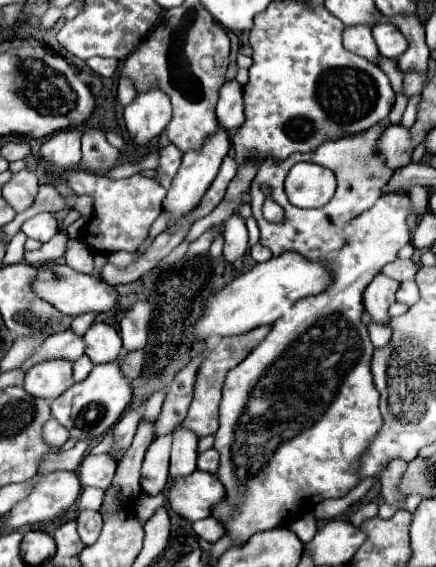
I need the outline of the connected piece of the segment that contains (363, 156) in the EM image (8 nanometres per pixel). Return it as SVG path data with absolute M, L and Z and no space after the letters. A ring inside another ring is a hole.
M380 121L362 133L346 135L336 141L326 141L310 153L294 153L294 155L290 155L290 159L284 159L284 161L278 161L272 157L264 159L264 163L258 169L256 179L252 181L252 189L250 189L250 197L252 197L250 205L252 205L252 213L254 213L254 219L260 229L260 243L264 247L268 247L272 251L272 255L280 255L280 253L292 249L308 259L324 259L324 257L340 251L340 247L344 247L344 241L346 241L346 225L354 217L358 217L366 209L370 209L384 195L384 187L396 173L396 169L390 169L384 163L384 157L376 151L376 143L386 129L388 129L388 121ZM300 161L310 161L310 163L328 167L330 171L336 173L338 187L328 205L324 205L320 209L300 209L288 201L288 197L284 193L284 179L286 179L290 167ZM264 183L270 185L272 199L284 209L284 219L280 223L270 223L262 217L264 193L260 187Z

